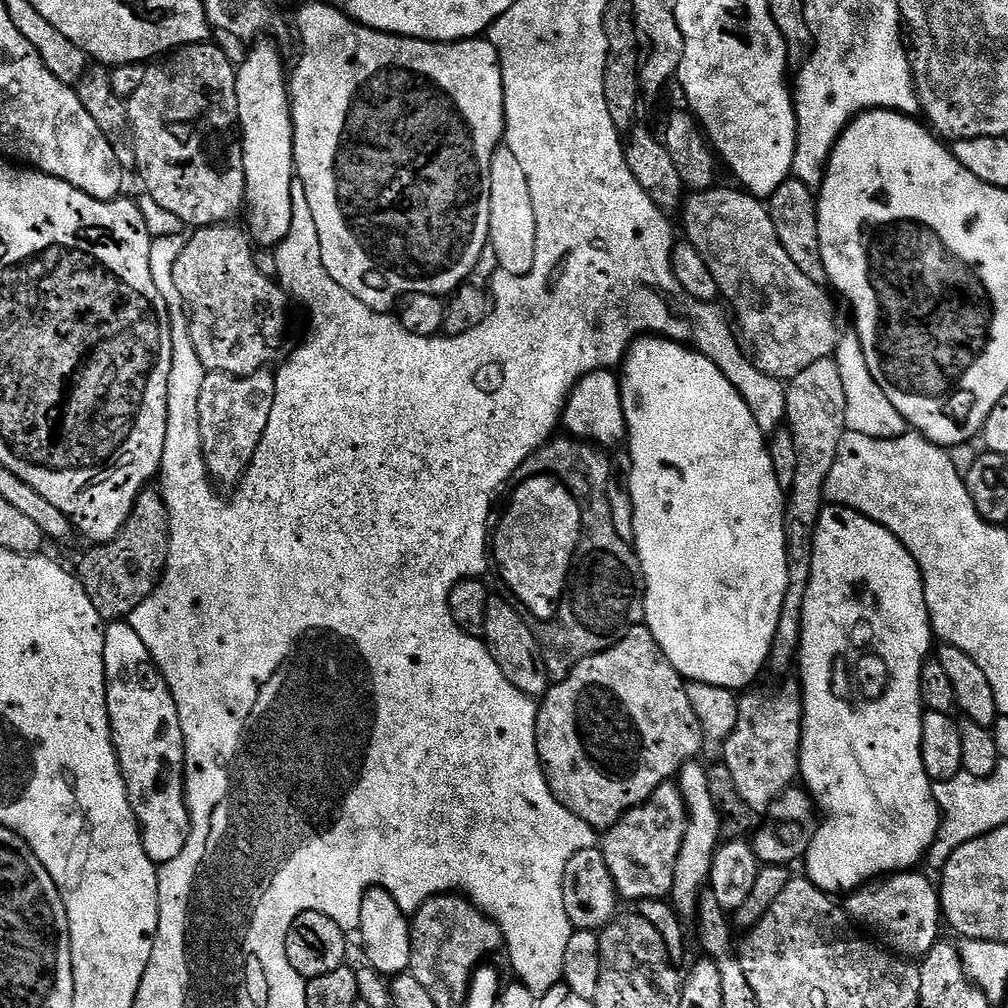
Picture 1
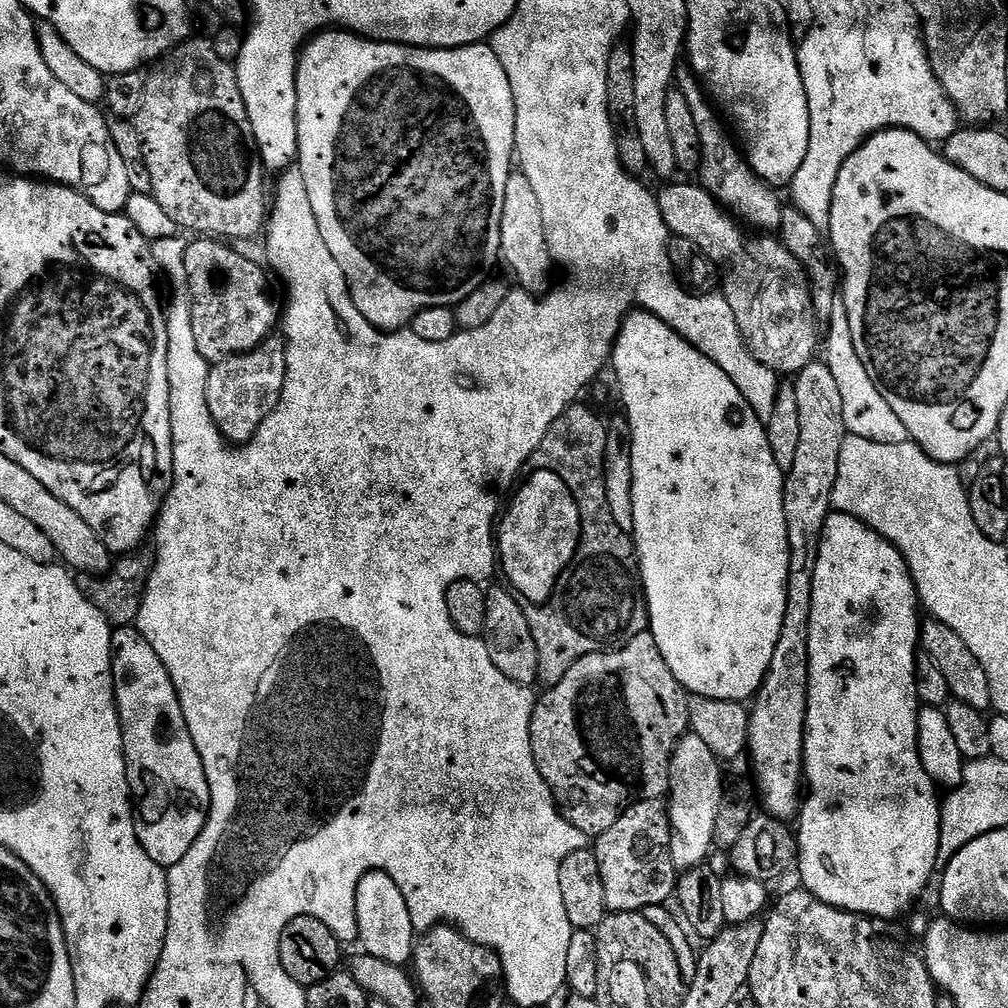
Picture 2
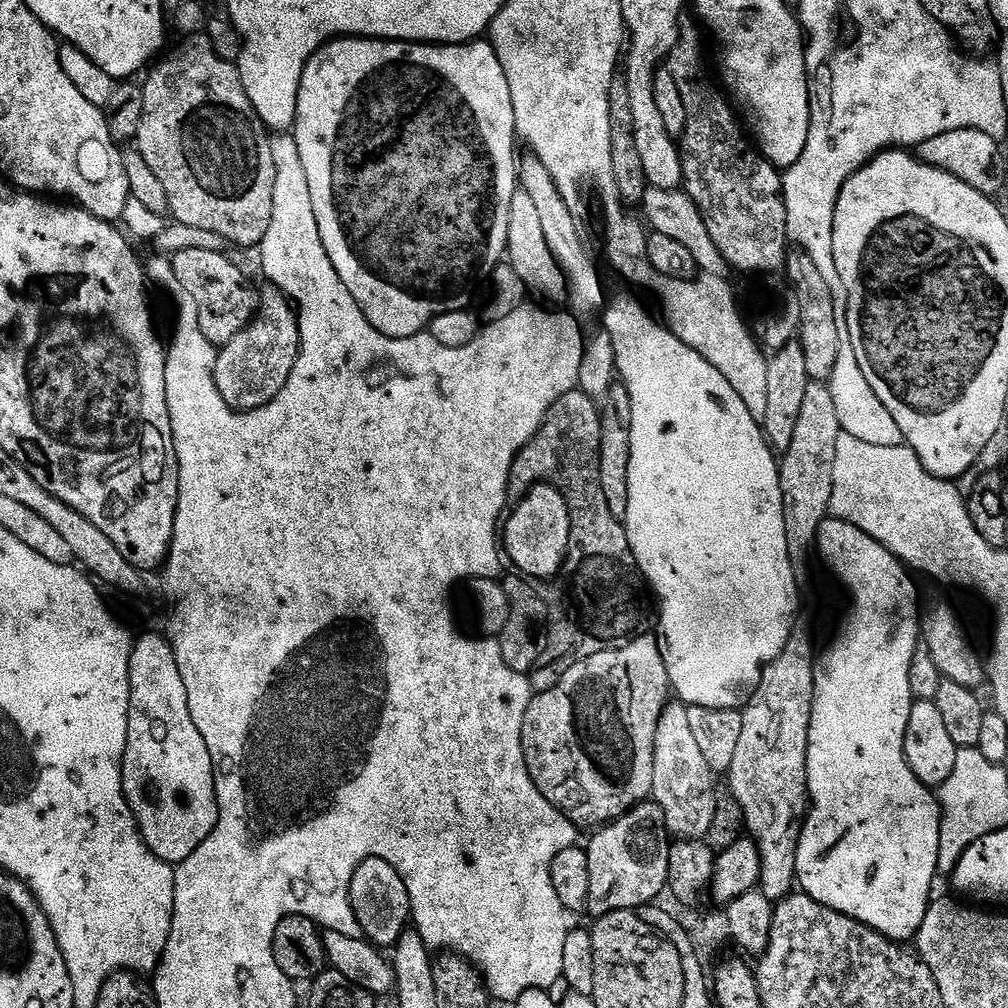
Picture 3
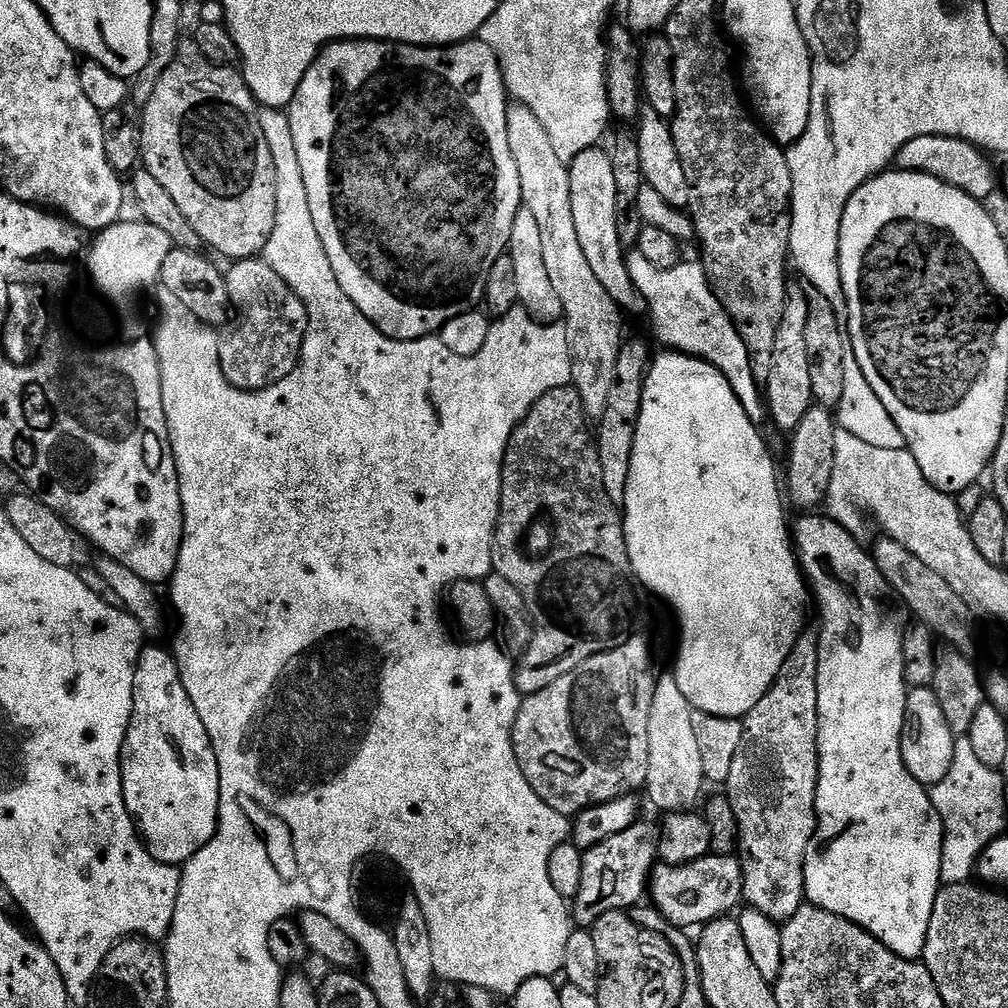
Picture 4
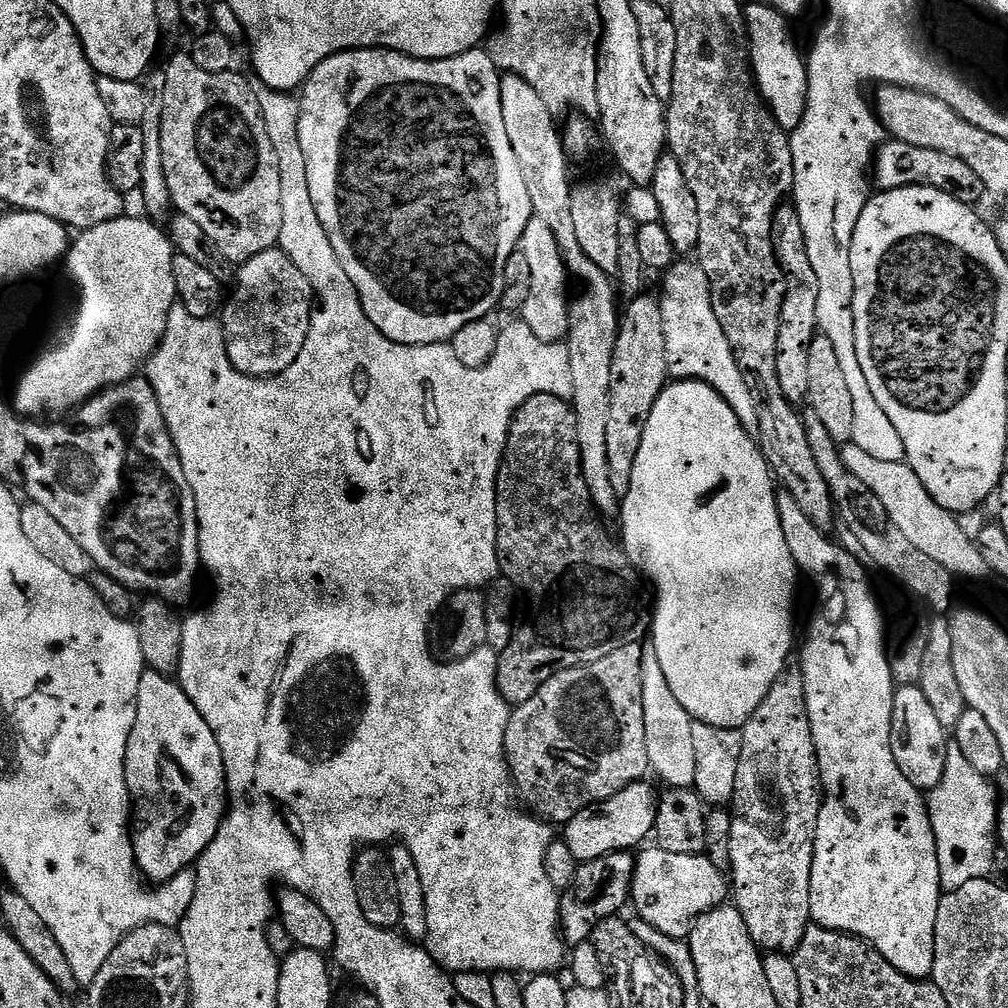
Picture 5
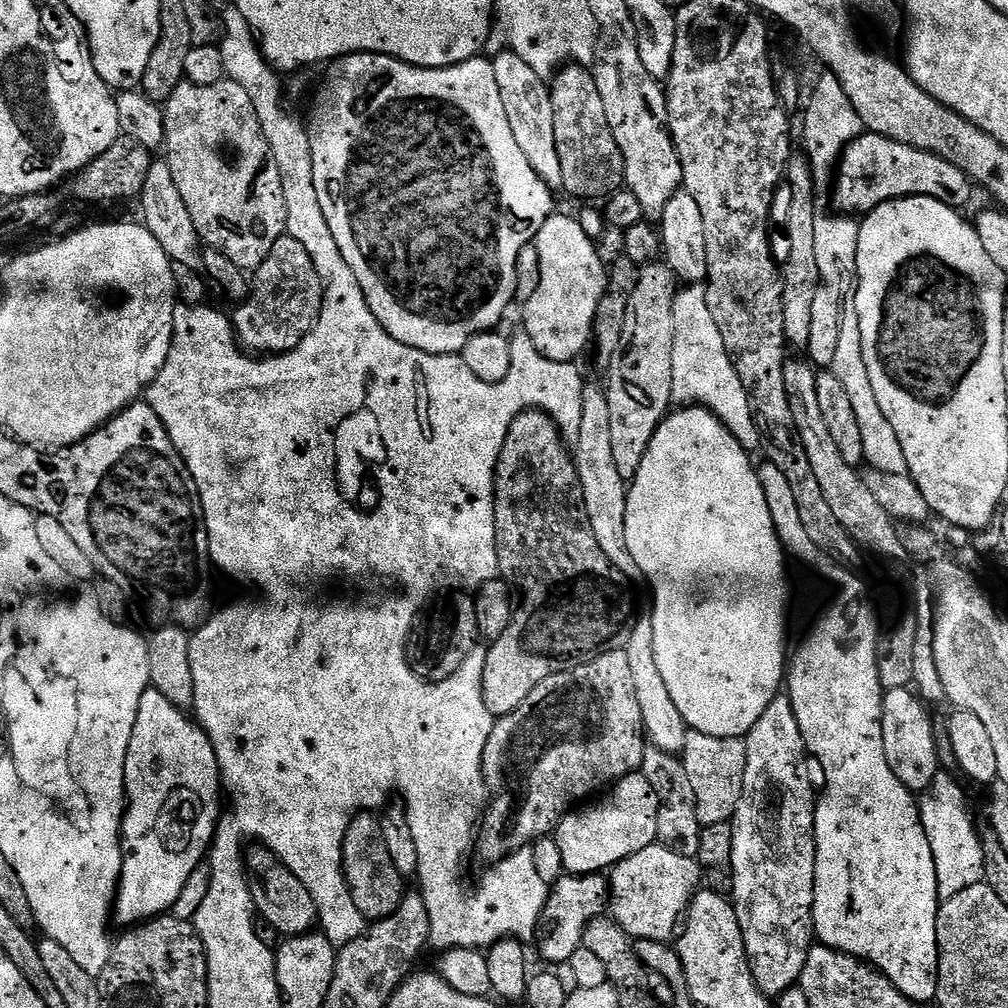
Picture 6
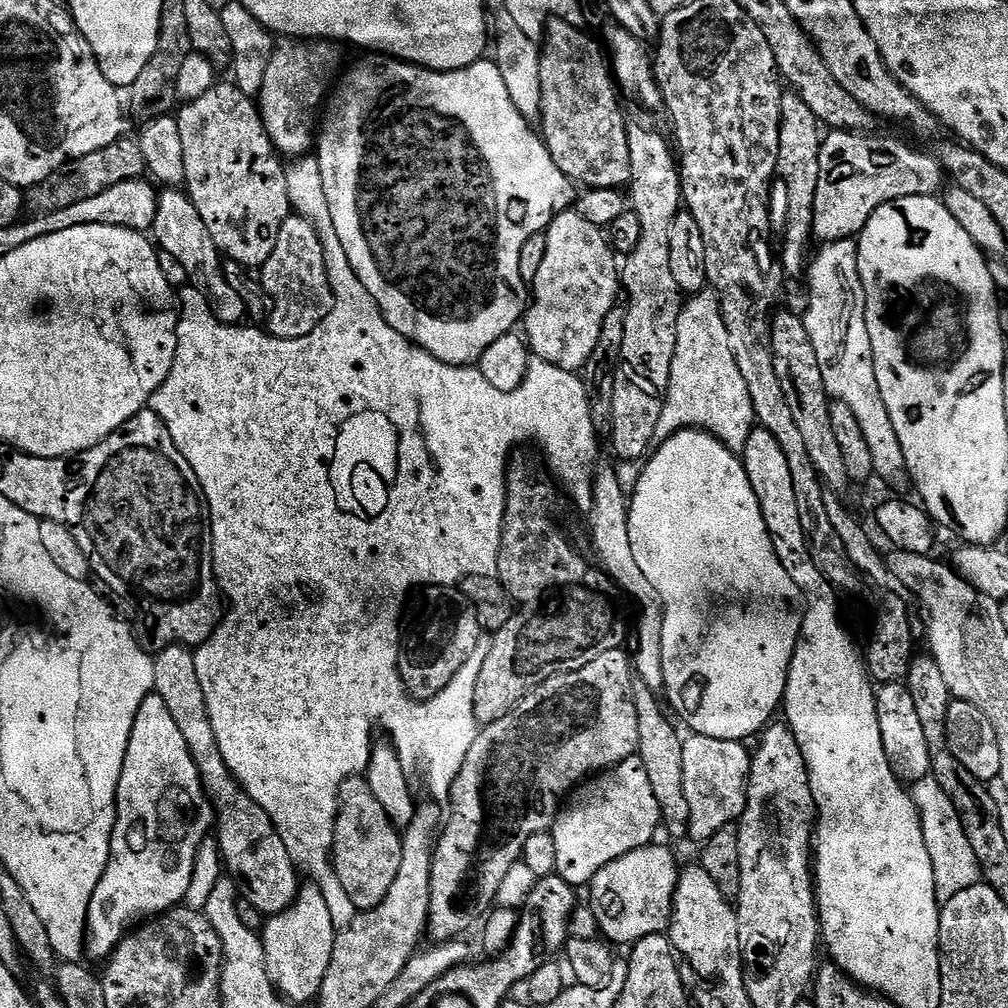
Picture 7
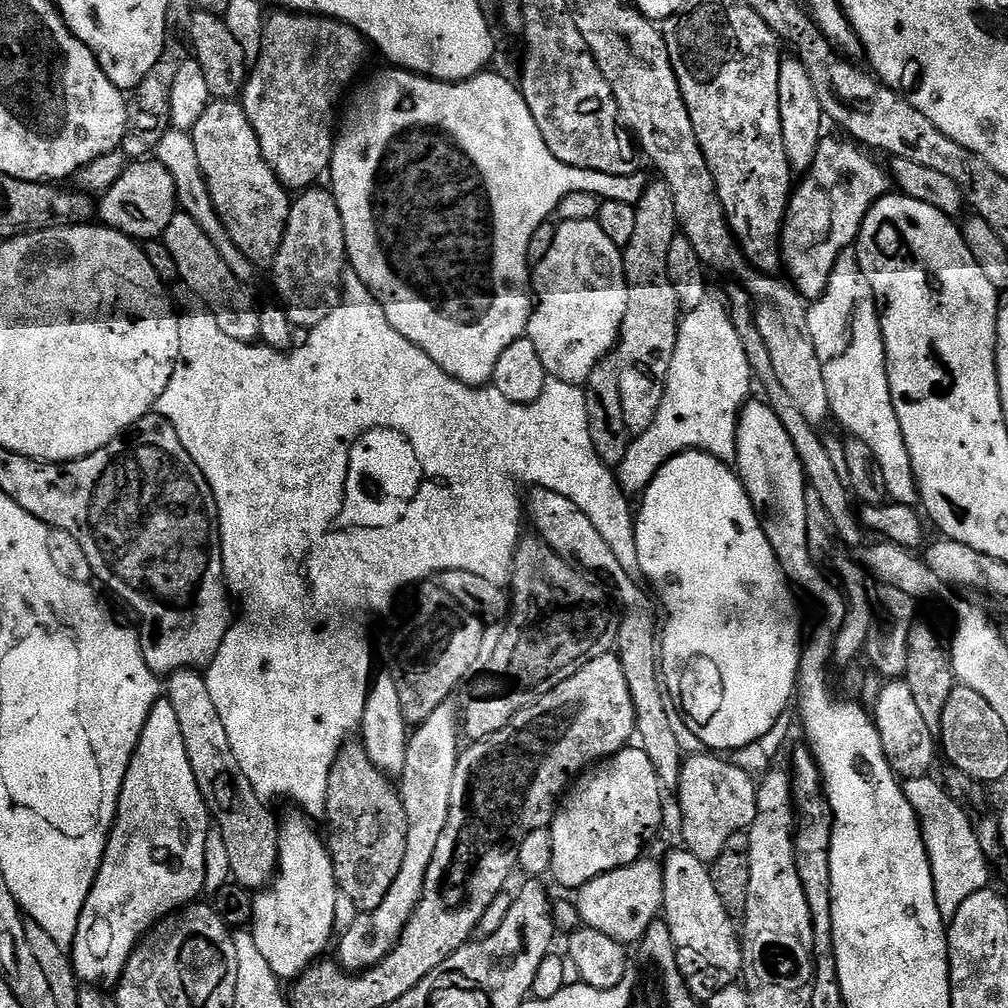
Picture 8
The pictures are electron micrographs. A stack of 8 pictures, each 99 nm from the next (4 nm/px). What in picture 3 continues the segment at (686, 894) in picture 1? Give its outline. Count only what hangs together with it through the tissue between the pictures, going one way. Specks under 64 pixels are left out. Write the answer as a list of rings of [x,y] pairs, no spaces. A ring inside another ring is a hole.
[[[669,702],[665,704],[663,712],[660,713],[658,730],[656,731],[656,738],[654,740],[654,786],[652,787],[651,799],[658,806],[662,806],[662,810],[664,811],[664,821],[666,822],[669,833],[671,833],[673,837],[681,840],[704,840],[710,830],[710,822],[714,822],[714,810],[716,809],[716,801],[718,799],[717,793],[712,793],[716,788],[715,782],[712,781],[714,770],[706,762],[706,754],[702,754],[700,742],[701,737],[695,736],[690,730],[690,714],[688,713],[688,708],[680,702]]]

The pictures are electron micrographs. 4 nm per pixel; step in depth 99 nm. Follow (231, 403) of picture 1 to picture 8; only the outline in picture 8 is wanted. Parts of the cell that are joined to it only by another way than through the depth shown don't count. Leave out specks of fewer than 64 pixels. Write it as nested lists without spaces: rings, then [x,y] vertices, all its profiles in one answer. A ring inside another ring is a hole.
[[[313,186],[292,200],[292,209],[286,222],[282,246],[270,265],[276,279],[276,292],[281,296],[288,320],[297,329],[317,328],[328,313],[340,303],[346,253],[342,214],[331,191]]]

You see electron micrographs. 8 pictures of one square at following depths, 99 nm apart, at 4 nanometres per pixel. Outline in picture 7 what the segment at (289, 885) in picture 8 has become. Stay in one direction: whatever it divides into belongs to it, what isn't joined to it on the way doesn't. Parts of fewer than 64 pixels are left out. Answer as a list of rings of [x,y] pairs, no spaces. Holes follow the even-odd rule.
[[[311,882],[301,887],[296,901],[285,912],[267,917],[262,928],[262,959],[277,992],[285,1000],[293,1005],[311,1005],[319,997],[326,970],[330,970],[337,931],[326,898],[322,898],[320,888]]]

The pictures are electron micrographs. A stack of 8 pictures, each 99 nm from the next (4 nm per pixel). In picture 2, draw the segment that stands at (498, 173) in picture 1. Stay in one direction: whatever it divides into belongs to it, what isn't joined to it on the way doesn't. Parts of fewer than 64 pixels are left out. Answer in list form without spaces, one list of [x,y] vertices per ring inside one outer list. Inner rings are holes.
[[[513,174],[506,182],[506,203],[502,206],[502,238],[500,255],[503,263],[508,263],[510,271],[516,275],[521,289],[533,294],[549,291],[548,279],[552,276],[554,265],[546,242],[546,230],[542,222],[542,210],[538,206],[538,194],[522,174]]]

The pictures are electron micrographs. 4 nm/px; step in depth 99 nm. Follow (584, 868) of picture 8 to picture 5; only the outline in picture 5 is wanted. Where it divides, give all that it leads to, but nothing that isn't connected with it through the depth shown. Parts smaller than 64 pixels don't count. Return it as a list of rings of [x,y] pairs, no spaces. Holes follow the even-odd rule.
[[[636,781],[630,786],[590,808],[579,812],[564,826],[563,839],[577,863],[588,863],[611,852],[631,851],[647,835],[653,833],[656,825],[658,798],[647,781]]]

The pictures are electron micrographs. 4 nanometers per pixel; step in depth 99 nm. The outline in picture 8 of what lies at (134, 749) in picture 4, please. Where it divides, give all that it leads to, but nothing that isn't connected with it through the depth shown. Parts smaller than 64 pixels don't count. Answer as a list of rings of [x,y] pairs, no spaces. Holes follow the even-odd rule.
[[[161,698],[157,700],[156,705],[150,710],[150,714],[144,723],[140,741],[134,750],[130,766],[126,770],[126,778],[122,782],[120,800],[116,803],[116,821],[112,823],[112,833],[108,835],[108,845],[96,875],[96,881],[86,898],[86,906],[82,906],[82,914],[76,917],[74,921],[78,926],[78,934],[70,937],[70,943],[72,943],[72,948],[70,944],[70,955],[77,980],[88,986],[115,986],[119,984],[126,962],[132,956],[132,951],[135,950],[136,945],[140,943],[145,933],[157,922],[193,903],[199,897],[196,895],[201,895],[204,892],[204,883],[206,882],[206,838],[209,831],[210,813],[206,802],[202,798],[202,790],[198,790],[198,782],[194,778],[194,770],[190,766],[190,758],[186,754],[186,742],[182,742],[182,730],[178,726],[178,714],[174,714],[174,706],[170,706],[167,698]]]

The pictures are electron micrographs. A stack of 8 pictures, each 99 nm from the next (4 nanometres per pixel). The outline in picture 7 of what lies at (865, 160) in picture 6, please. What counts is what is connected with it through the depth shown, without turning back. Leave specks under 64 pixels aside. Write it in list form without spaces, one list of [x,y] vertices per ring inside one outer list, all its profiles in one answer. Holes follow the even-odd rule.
[[[832,130],[823,137],[812,218],[812,235],[816,240],[827,242],[855,237],[878,206],[903,196],[936,196],[945,187],[946,173],[935,155],[928,153],[927,156],[888,136],[872,135]]]

